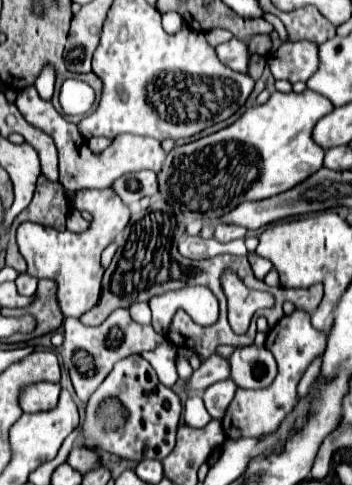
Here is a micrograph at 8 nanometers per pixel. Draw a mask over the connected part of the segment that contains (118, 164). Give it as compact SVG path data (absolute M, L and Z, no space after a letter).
M34 86L24 88L18 92L16 106L22 112L22 116L48 136L52 136L56 148L58 148L58 162L60 162L60 184L70 190L78 192L84 188L108 188L116 178L128 174L128 172L140 172L140 170L154 170L160 172L166 152L162 150L160 142L154 138L144 138L144 136L134 136L134 134L120 134L112 146L108 146L102 154L96 156L80 156L80 148L86 144L84 136L80 136L78 126L68 122L64 116L56 112L50 100L42 100L36 92Z

